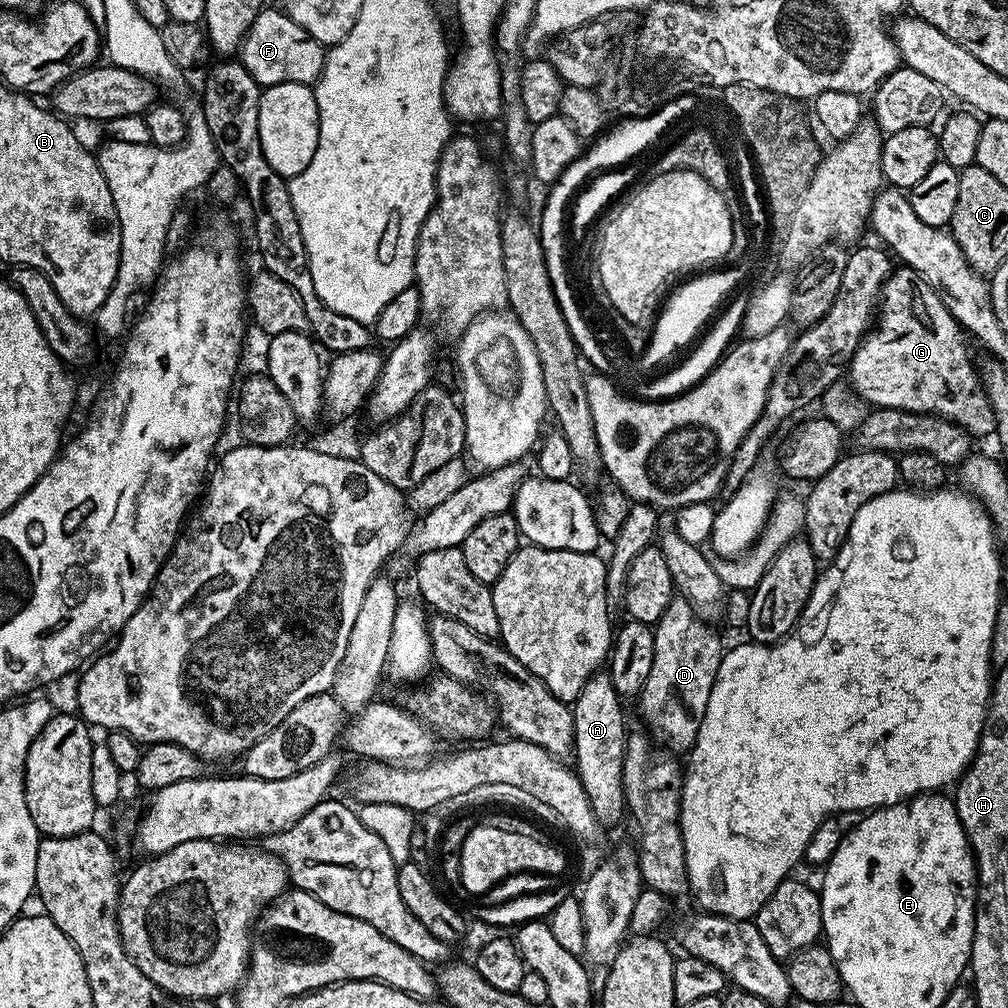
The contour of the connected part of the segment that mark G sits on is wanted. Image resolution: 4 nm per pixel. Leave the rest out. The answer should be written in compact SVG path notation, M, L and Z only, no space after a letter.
M897 267L884 283L882 299L878 304L878 319L852 359L850 387L869 406L930 412L933 416L952 420L973 437L991 437L996 430L994 410L980 383L977 365L974 362L972 365L967 342L965 333L948 312L940 293L931 288L913 268Z

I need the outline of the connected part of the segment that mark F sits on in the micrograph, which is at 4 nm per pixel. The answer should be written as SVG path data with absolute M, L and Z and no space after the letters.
M268 6L258 14L254 26L250 26L246 38L240 43L238 60L261 86L276 83L315 85L324 68L325 45L312 39L285 11L276 8Z

